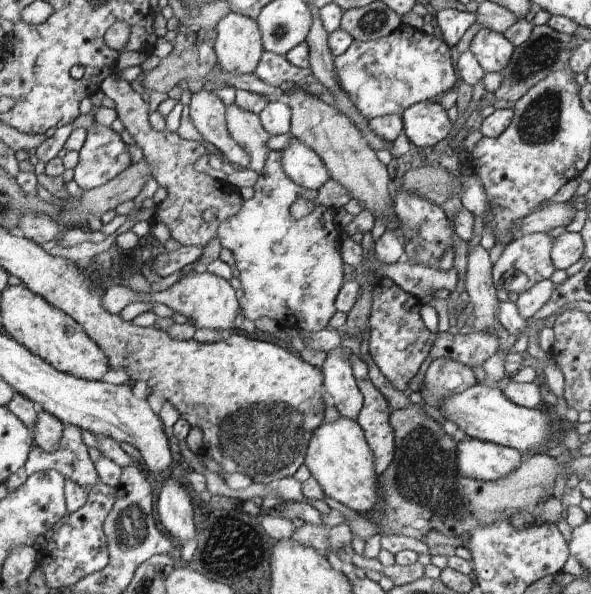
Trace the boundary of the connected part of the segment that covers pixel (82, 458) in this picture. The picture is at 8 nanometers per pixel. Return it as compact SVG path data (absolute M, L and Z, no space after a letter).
M68 424L63 429L56 451L44 451L36 444L31 449L25 470L28 475L58 470L65 478L78 482L86 489L100 482L95 465L88 456L88 447L82 440L82 429L74 424Z

